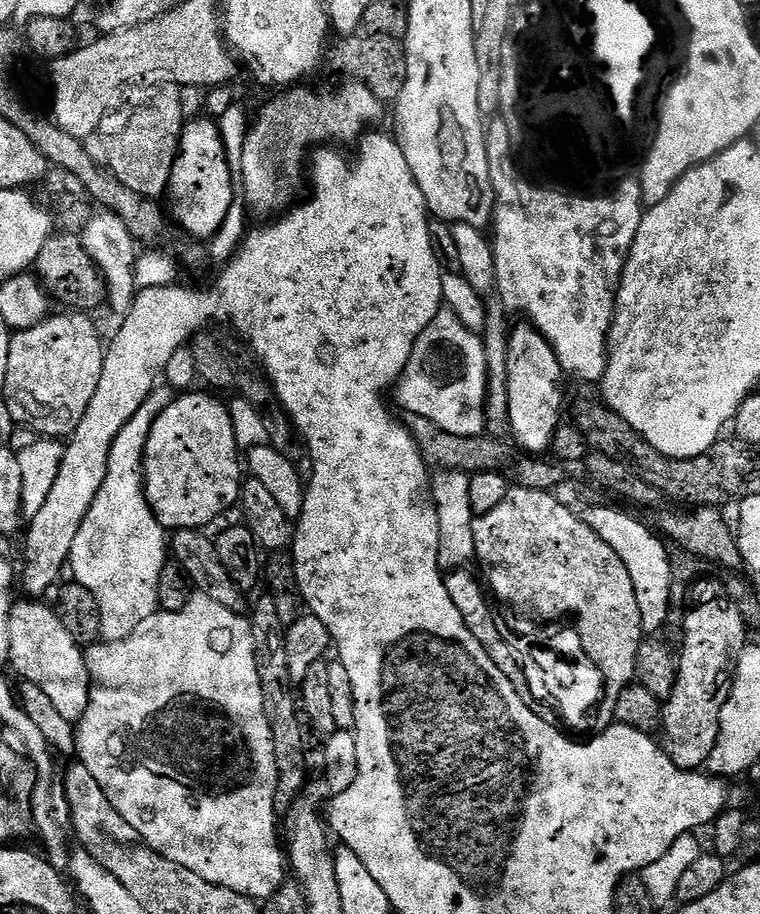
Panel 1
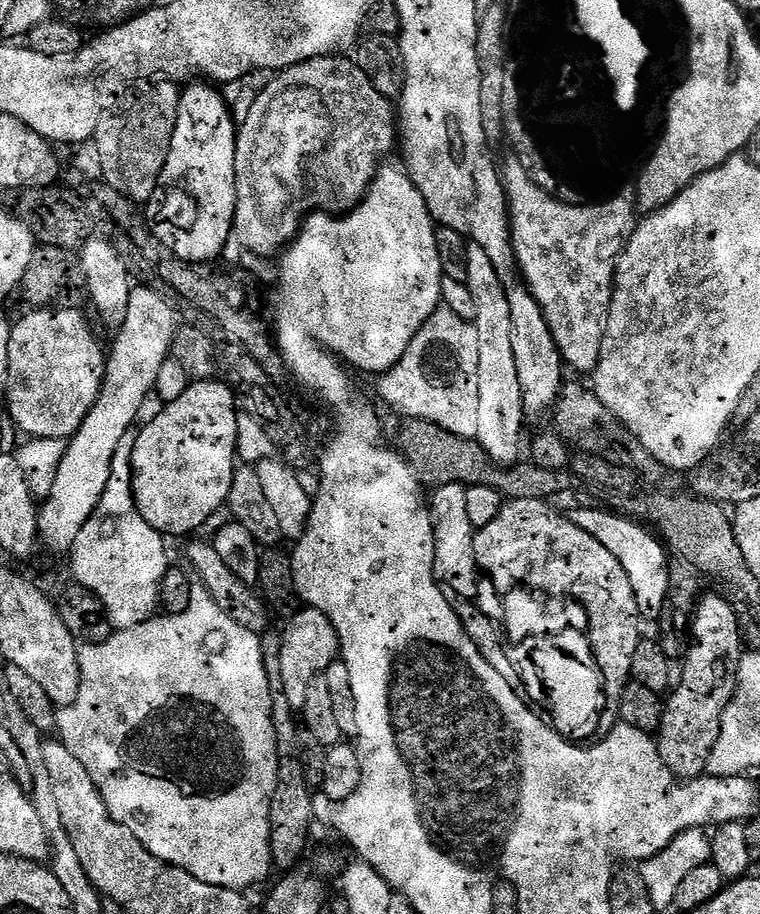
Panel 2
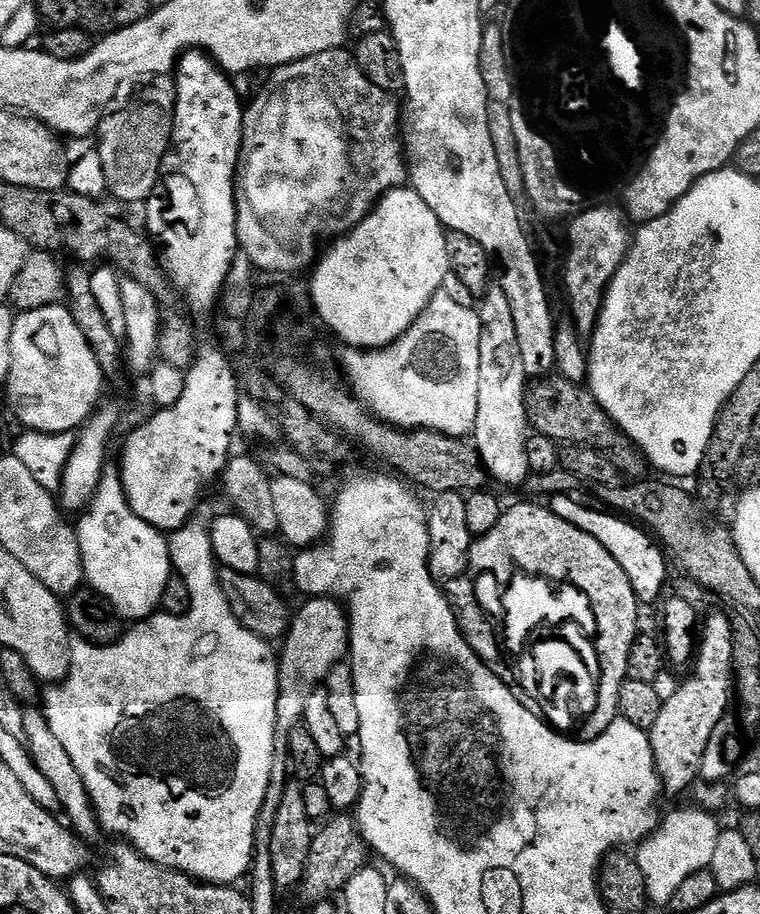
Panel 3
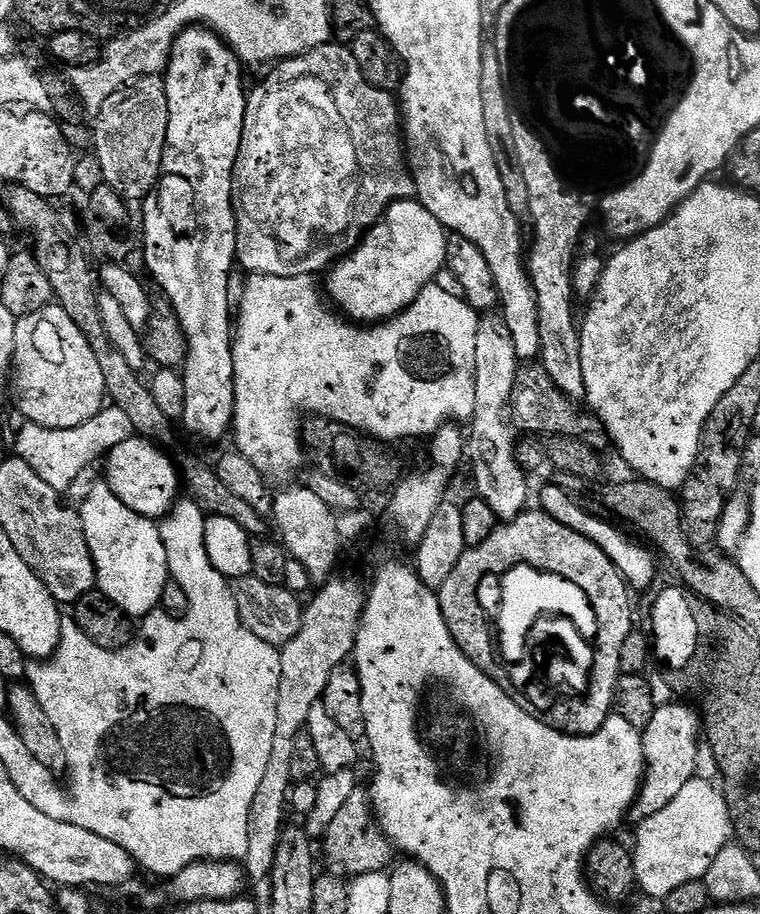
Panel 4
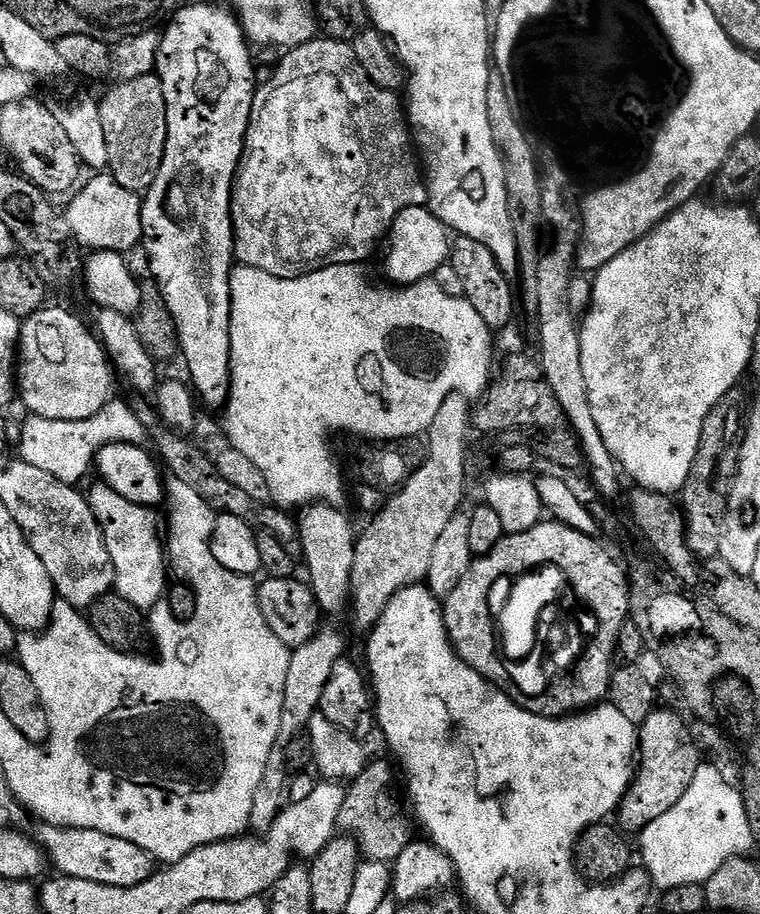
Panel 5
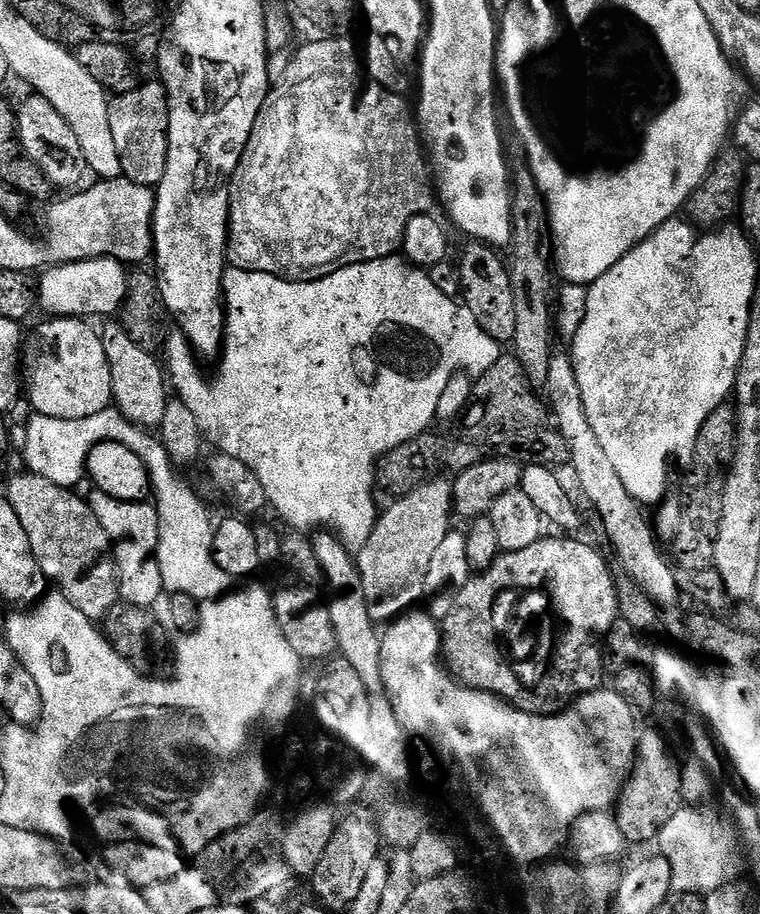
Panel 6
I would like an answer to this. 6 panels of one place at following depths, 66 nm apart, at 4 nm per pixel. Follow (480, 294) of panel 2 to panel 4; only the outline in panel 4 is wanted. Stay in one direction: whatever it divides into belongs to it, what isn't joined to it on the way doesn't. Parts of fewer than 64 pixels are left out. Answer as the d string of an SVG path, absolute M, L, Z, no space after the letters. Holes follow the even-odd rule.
M484 314L478 326L476 347L476 381L474 398L476 409L470 421L472 433L466 436L466 460L472 463L472 476L476 479L475 495L494 510L497 521L507 522L521 516L529 507L529 473L516 457L518 432L510 419L510 405L514 394L514 382L522 362L516 357L514 338L510 338L510 326L506 326L503 315Z

